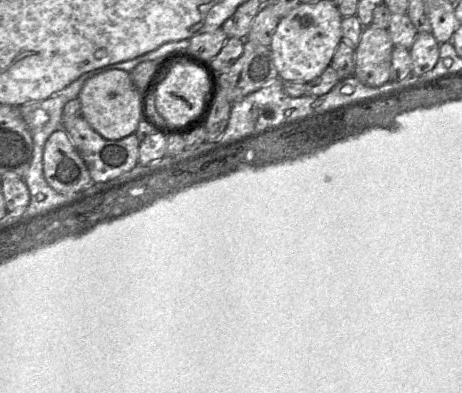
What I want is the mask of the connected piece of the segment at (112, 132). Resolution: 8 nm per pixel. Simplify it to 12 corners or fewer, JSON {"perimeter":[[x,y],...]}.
{"perimeter":[[130,73],[88,79],[81,115],[104,139],[137,130],[141,101]]}

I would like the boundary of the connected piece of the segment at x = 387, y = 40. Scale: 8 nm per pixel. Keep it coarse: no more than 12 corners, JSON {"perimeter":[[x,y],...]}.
{"perimeter":[[364,27],[354,76],[364,85],[391,80],[394,44],[387,29]]}

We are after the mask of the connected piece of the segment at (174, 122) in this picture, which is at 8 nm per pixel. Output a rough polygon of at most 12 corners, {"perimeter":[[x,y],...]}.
{"perimeter":[[176,64],[156,93],[174,127],[196,120],[210,92],[205,73]]}

